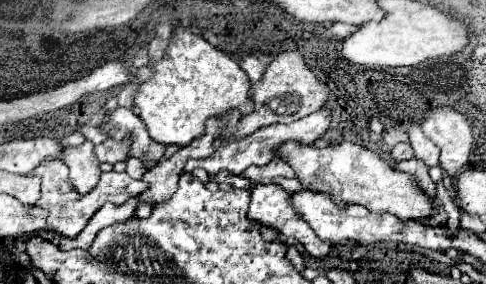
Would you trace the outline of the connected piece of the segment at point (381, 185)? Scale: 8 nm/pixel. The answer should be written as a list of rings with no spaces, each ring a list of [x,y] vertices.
[[[286,141],[278,147],[276,153],[282,161],[286,161],[294,169],[296,179],[302,183],[304,189],[324,191],[340,207],[346,207],[348,203],[356,203],[356,205],[364,205],[374,213],[392,213],[402,221],[424,221],[434,215],[434,207],[436,207],[434,199],[428,197],[416,185],[412,175],[394,169],[390,163],[382,161],[380,155],[358,143],[342,141],[338,145],[328,145],[318,149],[314,145]]]

